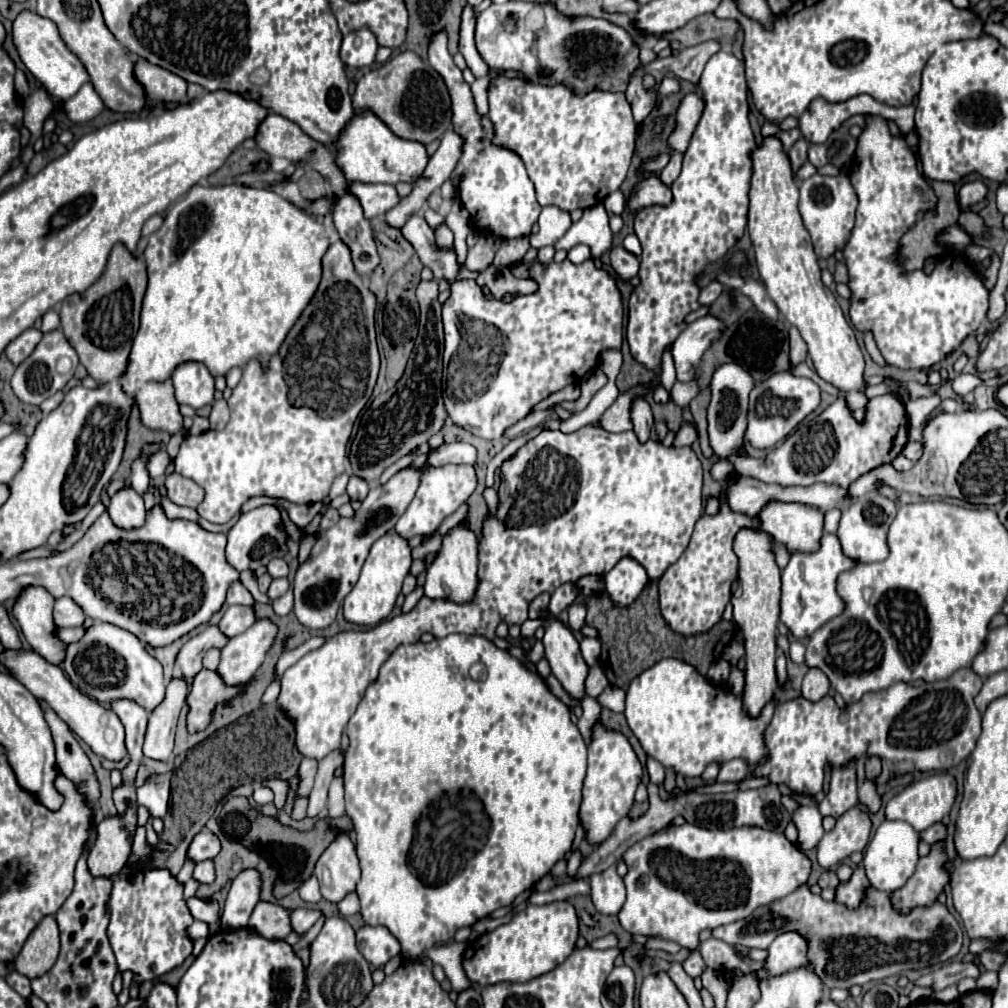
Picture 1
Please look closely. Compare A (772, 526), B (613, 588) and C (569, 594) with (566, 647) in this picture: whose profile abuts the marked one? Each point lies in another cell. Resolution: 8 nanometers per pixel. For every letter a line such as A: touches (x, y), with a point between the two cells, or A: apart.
A: apart
B: apart
C: touches (549, 614)

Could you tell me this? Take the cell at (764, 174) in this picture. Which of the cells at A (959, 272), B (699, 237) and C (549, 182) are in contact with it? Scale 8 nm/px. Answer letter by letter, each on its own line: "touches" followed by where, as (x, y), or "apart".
A: touches (850, 323)
B: touches (750, 186)
C: apart

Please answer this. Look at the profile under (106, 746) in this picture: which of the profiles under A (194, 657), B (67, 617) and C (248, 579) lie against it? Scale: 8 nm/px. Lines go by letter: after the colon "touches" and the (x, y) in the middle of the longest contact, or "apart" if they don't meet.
A: apart
B: apart
C: apart

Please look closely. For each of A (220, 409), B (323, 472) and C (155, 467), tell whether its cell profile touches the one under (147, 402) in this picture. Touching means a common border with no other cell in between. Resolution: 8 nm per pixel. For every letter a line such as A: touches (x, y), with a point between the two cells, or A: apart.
A: apart
B: touches (179, 448)
C: touches (168, 454)

